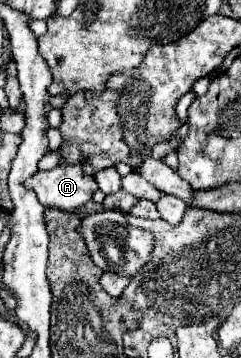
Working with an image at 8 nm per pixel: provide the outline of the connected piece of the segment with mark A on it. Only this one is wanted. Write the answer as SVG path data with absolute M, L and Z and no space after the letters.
M56 166L50 172L36 172L32 178L25 181L25 186L35 192L41 203L46 202L46 208L58 208L64 212L76 212L82 204L92 200L92 194L98 190L92 176L82 172L82 166Z

